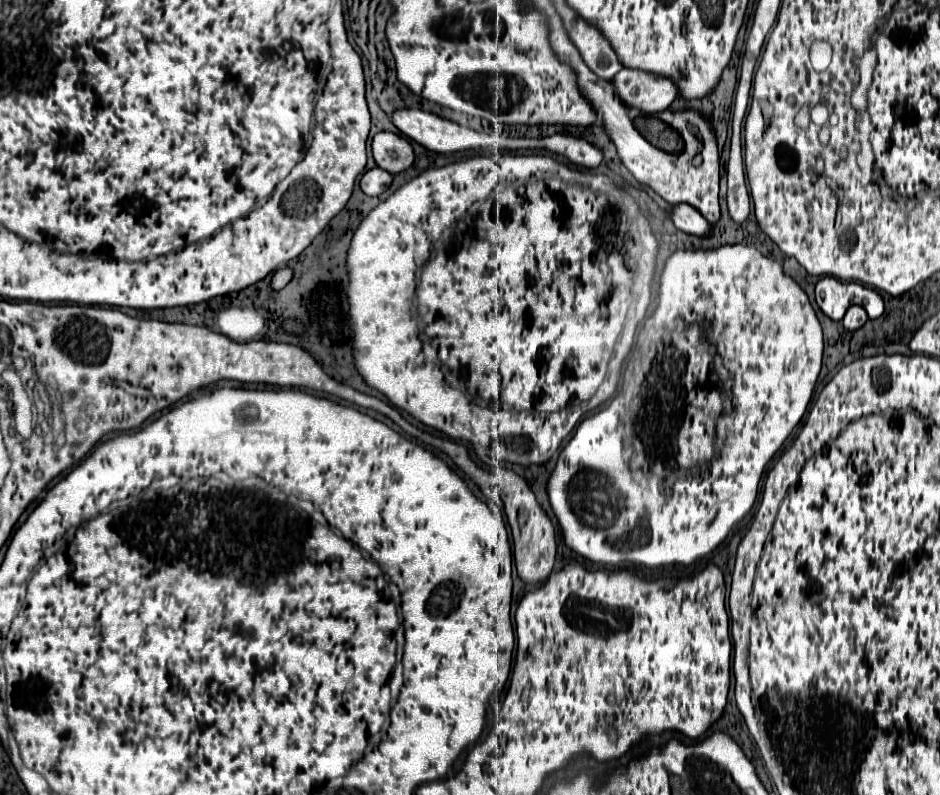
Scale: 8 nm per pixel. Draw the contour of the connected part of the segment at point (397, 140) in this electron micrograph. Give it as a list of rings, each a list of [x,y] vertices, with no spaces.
[[[379,132],[373,138],[373,158],[379,168],[385,168],[389,174],[397,174],[407,170],[413,160],[413,148],[407,138],[395,132]]]

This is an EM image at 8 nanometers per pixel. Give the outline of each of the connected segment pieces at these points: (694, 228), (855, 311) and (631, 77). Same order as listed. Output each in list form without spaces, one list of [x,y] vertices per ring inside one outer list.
[[[673,204],[669,218],[673,220],[673,224],[687,232],[687,234],[695,234],[695,236],[705,236],[709,232],[709,222],[689,204]]]
[[[851,306],[843,318],[845,330],[857,330],[867,322],[867,312],[861,306]]]
[[[625,68],[617,72],[617,76],[613,76],[609,82],[625,106],[637,108],[645,114],[667,110],[677,96],[677,88],[673,88],[669,80],[649,76],[647,72],[633,72]]]

